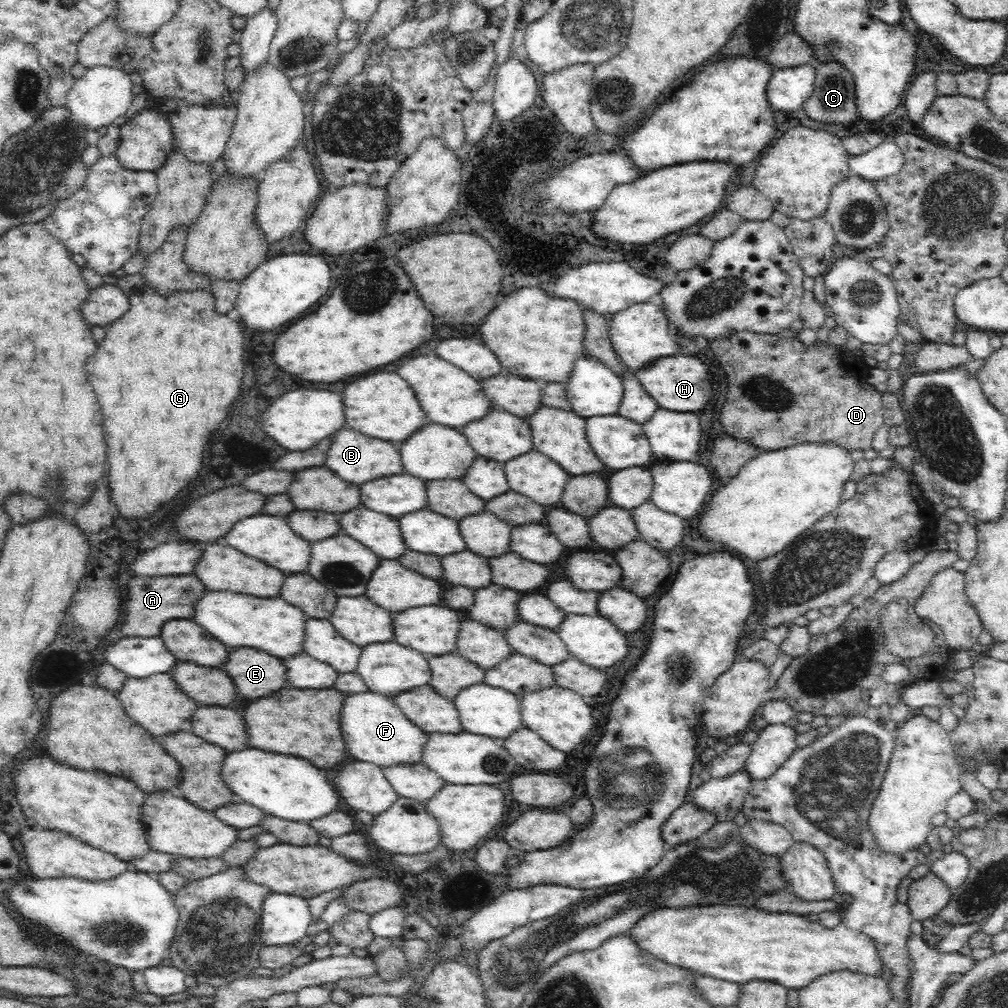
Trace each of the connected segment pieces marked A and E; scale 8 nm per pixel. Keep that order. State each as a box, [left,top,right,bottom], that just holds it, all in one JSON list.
[[120,574,206,636],[224,648,286,698]]

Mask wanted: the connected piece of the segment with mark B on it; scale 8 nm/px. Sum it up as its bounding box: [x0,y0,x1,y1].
[324,428,405,484]

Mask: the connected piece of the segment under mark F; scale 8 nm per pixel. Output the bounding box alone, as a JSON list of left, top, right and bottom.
[340,691,428,768]

